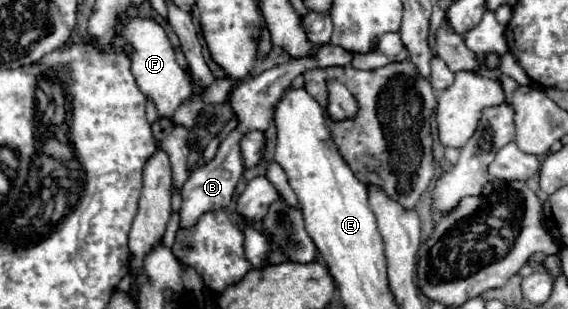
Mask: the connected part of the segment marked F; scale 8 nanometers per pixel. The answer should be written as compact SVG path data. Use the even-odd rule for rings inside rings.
M135 17L131 21L125 23L123 27L123 33L119 37L119 41L115 45L125 45L125 43L131 43L135 53L129 55L131 61L133 61L133 75L137 79L137 85L139 89L143 91L143 95L147 95L149 99L153 99L157 111L161 117L173 117L173 111L177 109L177 105L181 101L185 101L189 97L189 93L195 89L189 75L177 65L175 61L175 51L163 31L161 25L157 25L153 19L149 17Z

